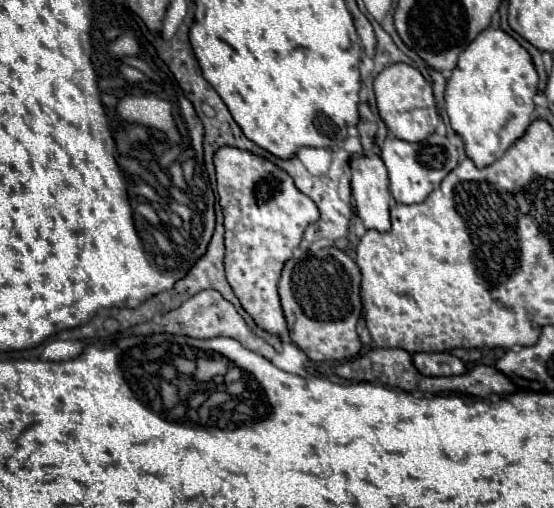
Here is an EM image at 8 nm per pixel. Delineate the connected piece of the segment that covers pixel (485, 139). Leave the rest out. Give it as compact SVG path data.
M486 29L460 53L458 65L452 71L452 77L448 79L444 93L446 113L450 117L452 129L464 141L466 155L474 161L478 169L492 165L496 159L500 159L500 155L504 155L508 147L512 147L512 143L516 143L516 139L524 137L524 131L532 123L532 113L534 113L532 97L536 93L538 93L538 75L530 55L504 31Z

